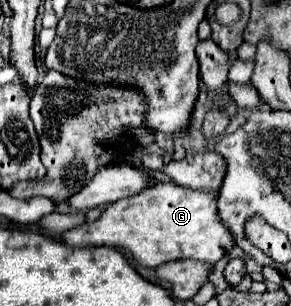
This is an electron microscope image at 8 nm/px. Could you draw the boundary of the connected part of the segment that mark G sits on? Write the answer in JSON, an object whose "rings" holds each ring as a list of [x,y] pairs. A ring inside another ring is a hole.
{"rings":[[[159,182],[153,188],[139,192],[139,196],[129,196],[109,204],[95,222],[71,228],[63,232],[59,240],[73,248],[111,246],[125,250],[143,268],[157,268],[165,262],[185,258],[213,264],[233,248],[231,232],[219,222],[215,196],[173,182]]]}

